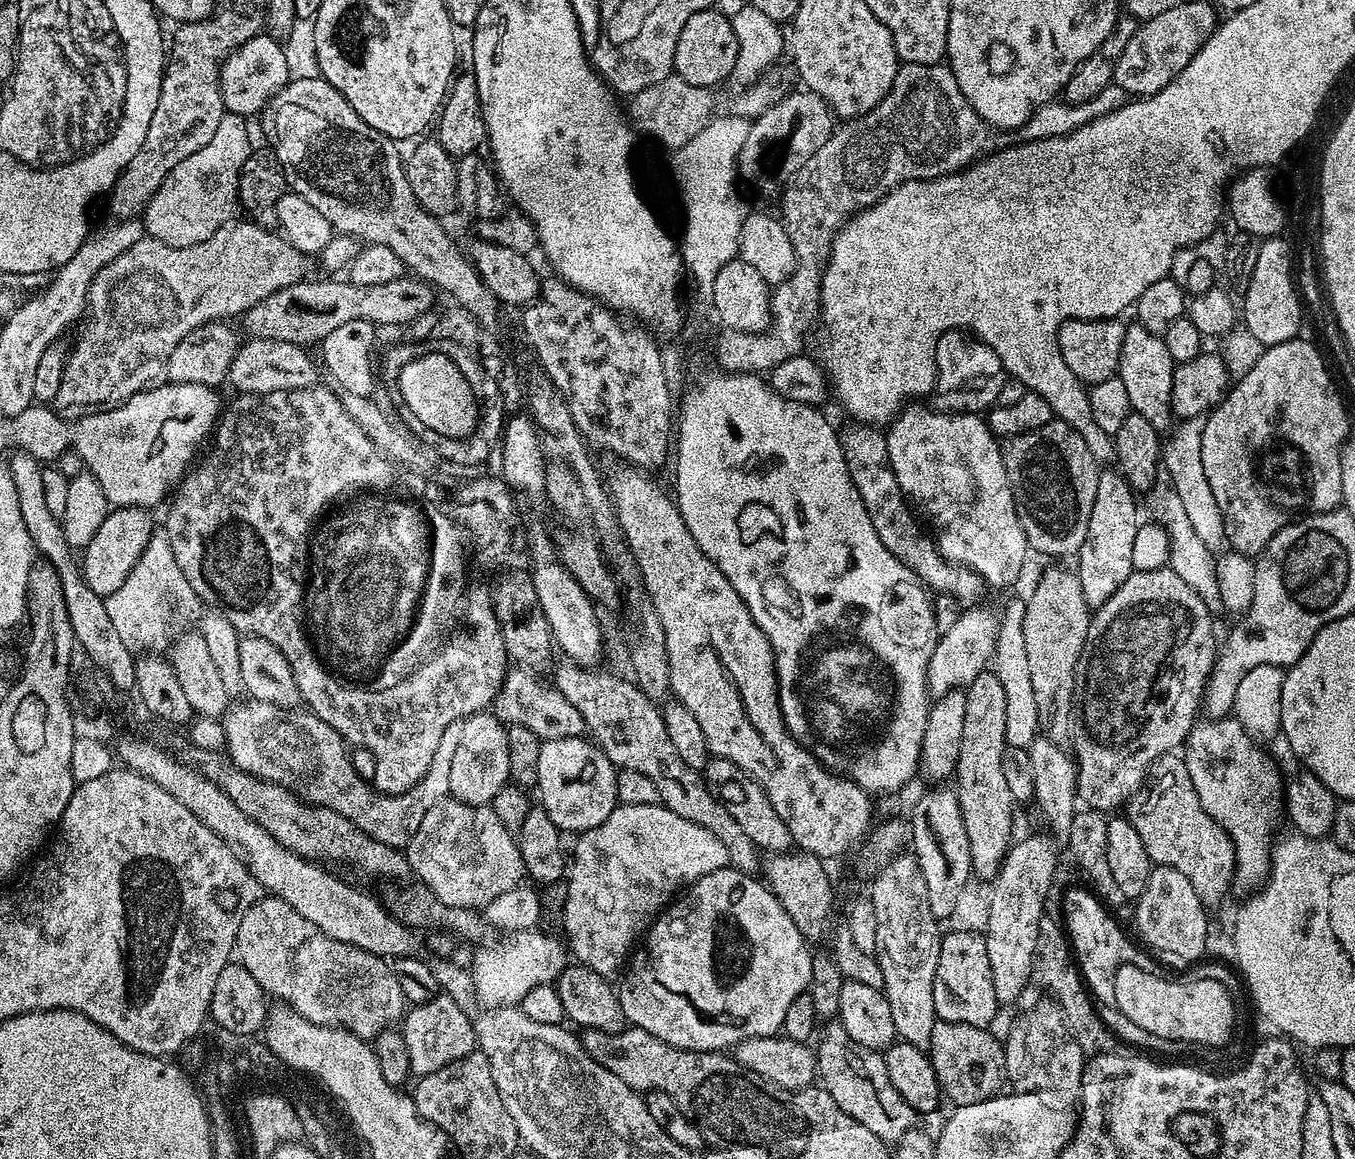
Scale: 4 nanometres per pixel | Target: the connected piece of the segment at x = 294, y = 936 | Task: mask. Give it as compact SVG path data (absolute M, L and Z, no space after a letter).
M284 900L264 903L254 903L242 914L234 956L254 974L265 993L302 1014L302 1018L345 1028L369 1042L375 1041L379 1032L389 1031L395 1020L403 1021L406 1001L402 986L398 986L395 967L385 957L327 936Z

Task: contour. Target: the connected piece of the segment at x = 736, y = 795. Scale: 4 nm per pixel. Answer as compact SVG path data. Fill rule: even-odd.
M709 759L708 765L702 770L702 775L714 798L718 798L718 802L722 802L722 806L726 806L730 814L734 814L735 820L742 825L742 830L746 830L750 842L754 842L757 848L775 854L787 852L793 847L794 841L786 822L782 822L782 818L778 818L778 810L770 806L768 791L749 772L742 770L742 766L738 766L735 759Z

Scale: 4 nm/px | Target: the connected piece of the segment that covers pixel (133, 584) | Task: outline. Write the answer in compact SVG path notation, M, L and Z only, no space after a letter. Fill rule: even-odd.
M154 534L140 560L130 570L129 576L118 590L107 597L106 603L115 629L128 647L132 650L144 648L140 650L156 654L169 647L170 637L173 635L172 628L168 625L168 619L172 616L172 604L179 600L193 599L193 596L190 582L180 572L167 535Z

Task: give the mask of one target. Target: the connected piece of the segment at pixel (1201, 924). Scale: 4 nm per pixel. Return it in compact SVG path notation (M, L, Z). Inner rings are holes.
M1155 865L1146 882L1146 890L1135 897L1134 904L1136 928L1141 936L1139 939L1145 940L1143 943L1151 949L1161 965L1169 964L1172 968L1184 970L1204 956L1204 947L1208 944L1208 916L1204 913L1207 912L1206 906L1198 898L1198 890L1194 890L1186 874L1174 870L1174 866Z

